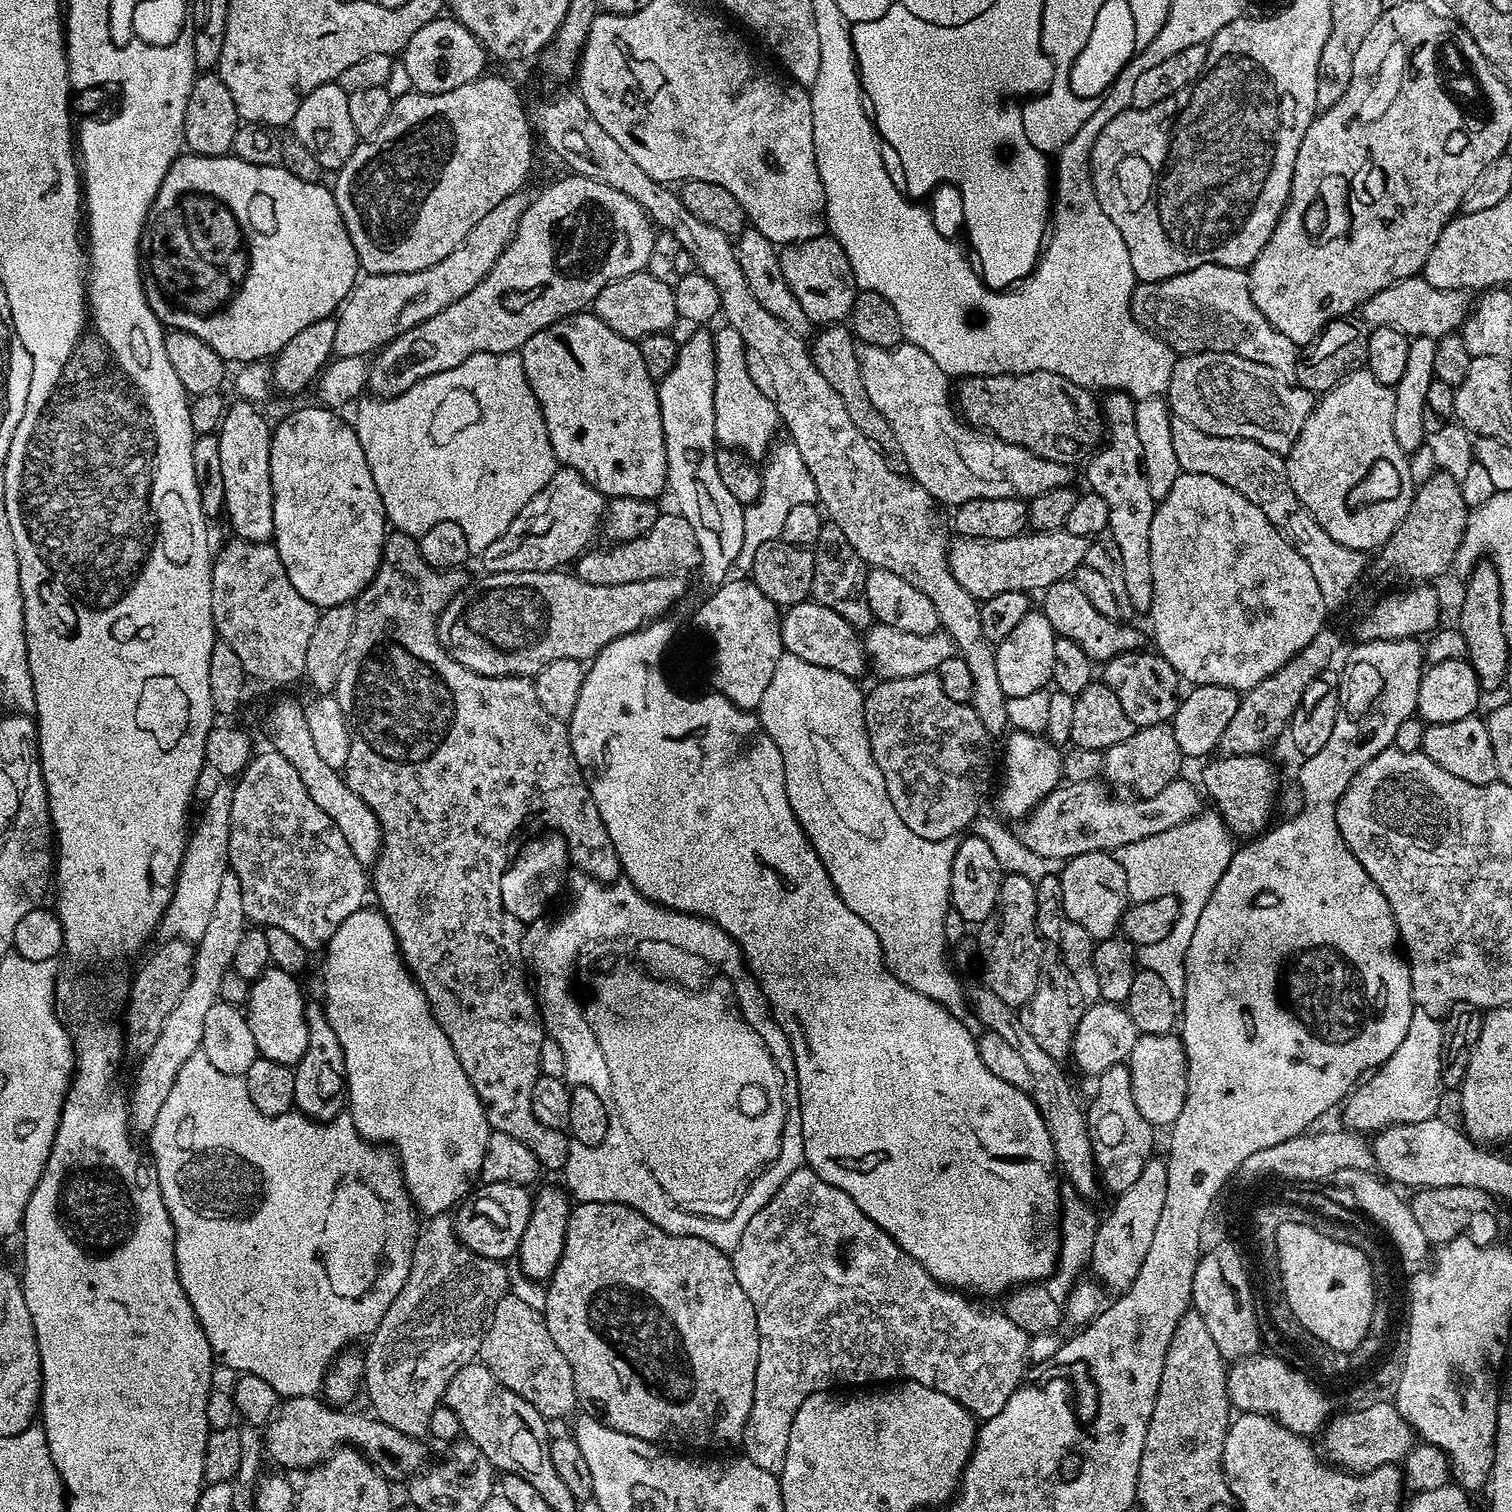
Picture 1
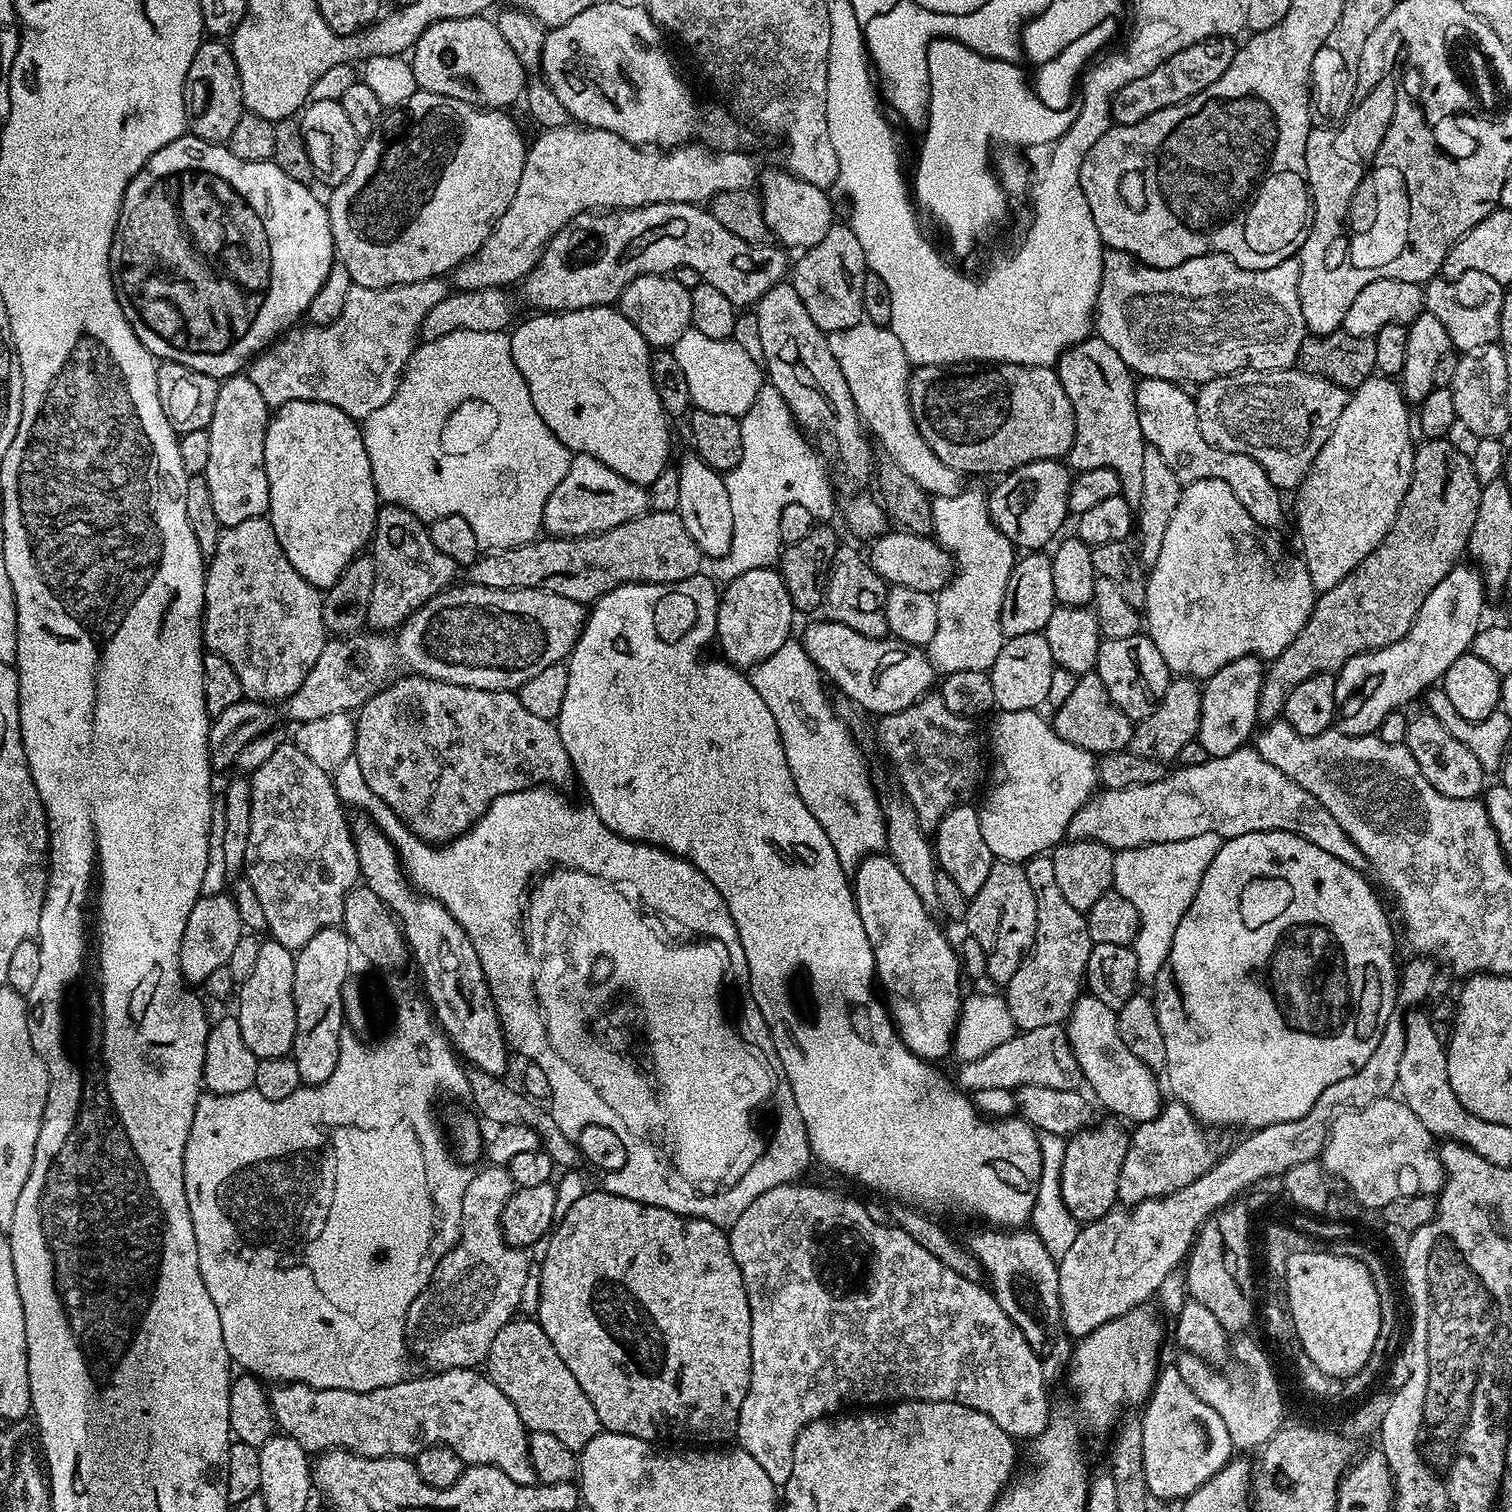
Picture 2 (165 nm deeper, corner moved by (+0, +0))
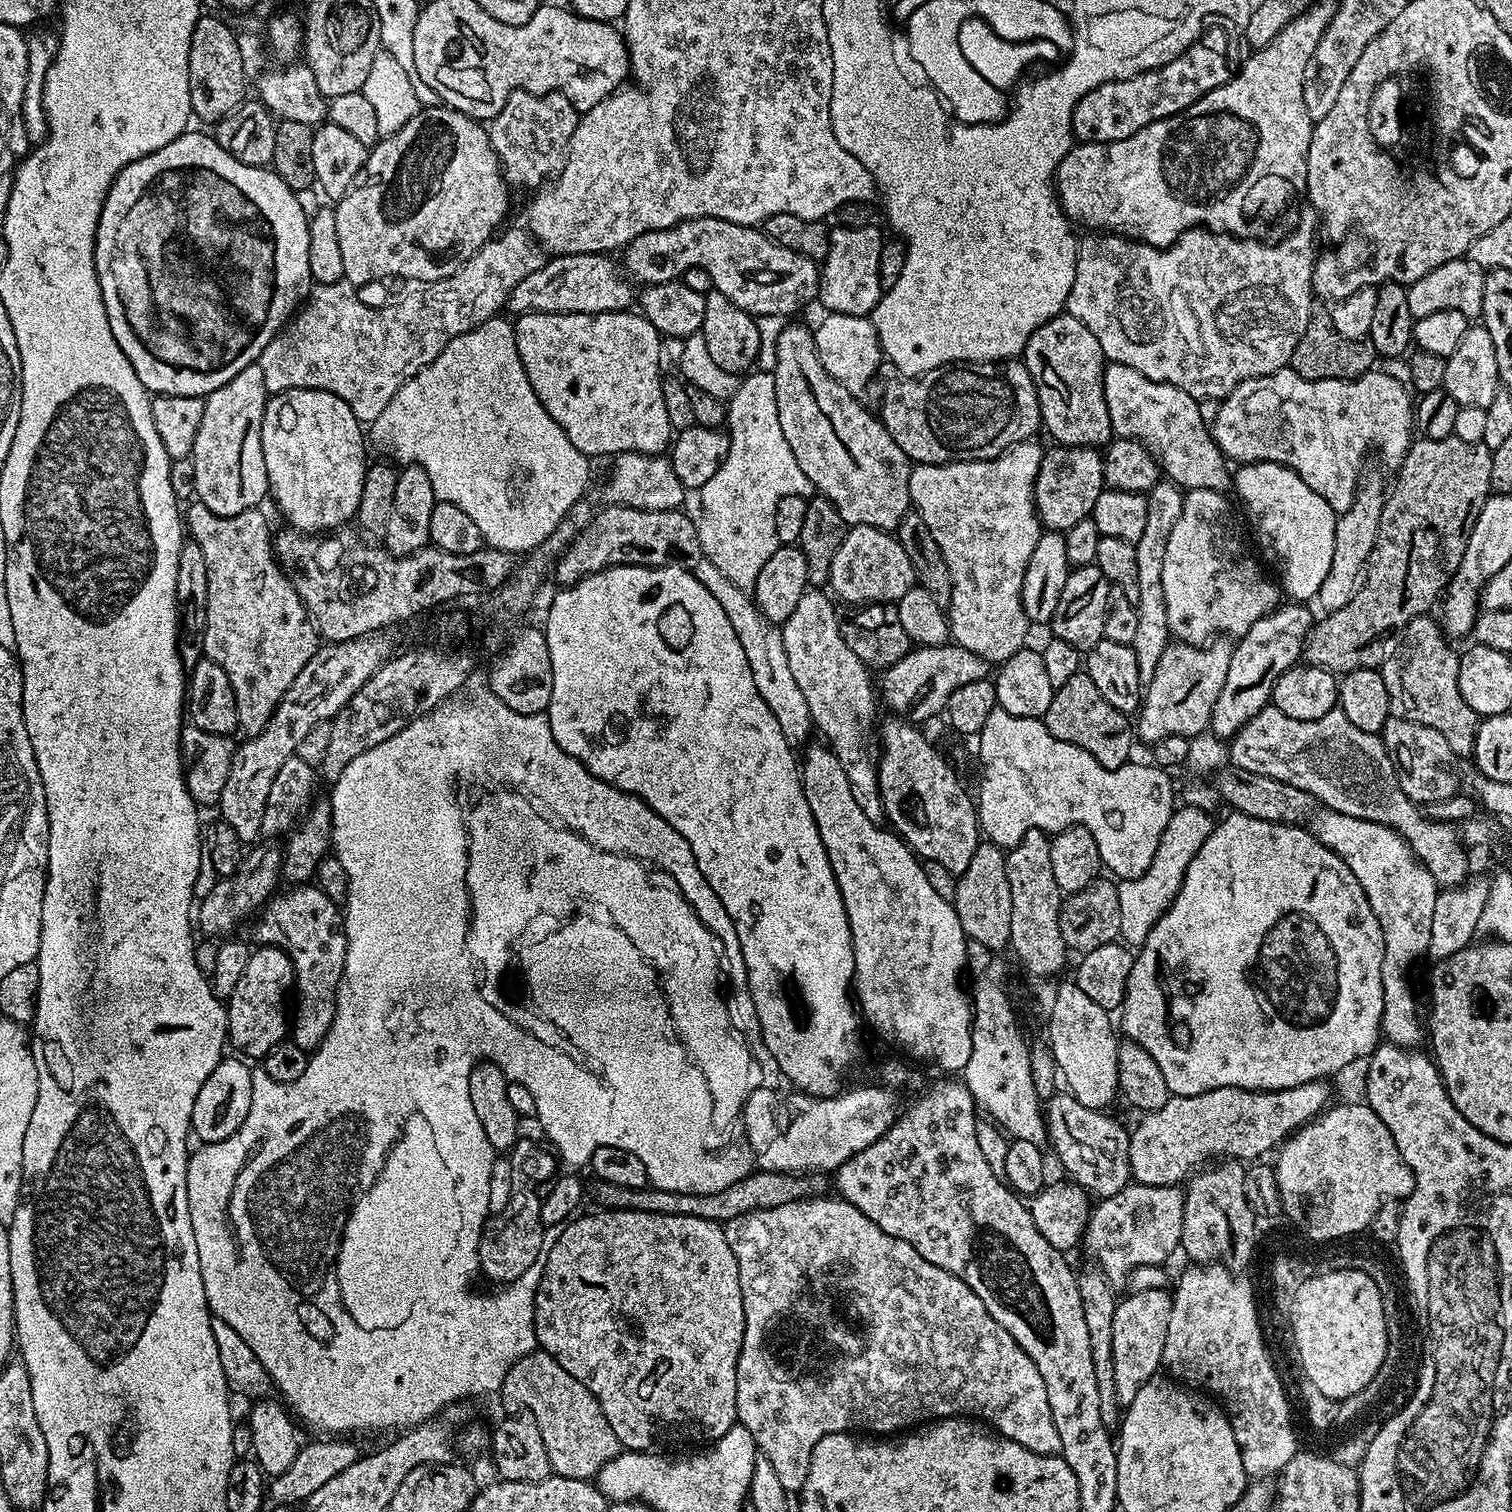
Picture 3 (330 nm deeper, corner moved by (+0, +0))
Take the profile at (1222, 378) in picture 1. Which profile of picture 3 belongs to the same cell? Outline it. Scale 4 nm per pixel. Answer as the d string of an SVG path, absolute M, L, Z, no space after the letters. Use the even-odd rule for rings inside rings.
M1285 366L1268 376L1260 376L1257 380L1243 380L1230 395L1219 401L1217 408L1220 409L1216 412L1216 421L1214 419L1211 421L1210 431L1215 436L1216 444L1221 452L1229 461L1235 462L1237 465L1274 462L1286 466L1290 470L1294 470L1294 474L1298 474L1302 478L1302 482L1306 482L1306 486L1310 486L1310 490L1314 490L1314 494L1322 494L1322 498L1326 498L1326 502L1330 502L1332 509L1339 514L1350 510L1350 506L1356 500L1356 490L1362 480L1360 467L1364 464L1364 455L1371 448L1384 448L1384 456L1388 459L1392 470L1399 469L1400 464L1403 463L1408 447L1414 439L1414 400L1413 397L1408 397L1407 391L1409 392L1409 389L1401 381L1386 375L1383 370L1373 370L1360 376L1357 380L1307 380L1299 376L1292 367Z

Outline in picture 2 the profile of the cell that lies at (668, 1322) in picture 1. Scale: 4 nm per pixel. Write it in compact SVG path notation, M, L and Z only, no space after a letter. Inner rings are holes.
M603 1190L578 1197L563 1216L564 1213L546 1240L548 1249L540 1264L540 1301L536 1304L534 1316L546 1338L550 1338L554 1350L558 1350L558 1358L570 1366L570 1374L574 1374L574 1378L578 1378L578 1386L586 1390L586 1398L590 1398L590 1406L594 1406L598 1414L601 1429L621 1432L649 1442L660 1442L660 1439L693 1440L696 1446L720 1446L731 1441L738 1430L742 1402L746 1402L746 1394L750 1390L752 1327L750 1302L742 1282L742 1270L738 1270L738 1262L734 1262L728 1232L714 1222L685 1218L670 1210L631 1201Z

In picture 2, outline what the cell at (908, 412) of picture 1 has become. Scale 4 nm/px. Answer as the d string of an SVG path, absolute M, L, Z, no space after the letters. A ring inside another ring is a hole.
M861 322L858 326L847 330L827 333L827 338L830 354L834 354L838 367L846 378L846 386L850 386L850 398L854 398L854 406L858 410L863 427L871 433L874 440L876 435L875 443L877 445L880 443L884 447L883 455L898 462L898 466L902 466L902 470L906 470L906 474L910 474L910 478L914 478L914 482L918 482L918 486L922 486L922 490L933 497L949 496L961 491L961 473L944 464L942 458L934 454L934 450L926 444L926 438L922 438L916 420L912 416L912 403L908 397L910 365L906 358L906 350L902 350L902 342L898 342L891 327Z

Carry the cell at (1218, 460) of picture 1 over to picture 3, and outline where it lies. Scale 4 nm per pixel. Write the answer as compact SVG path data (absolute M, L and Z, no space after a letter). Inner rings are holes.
M1109 363L1104 370L1104 393L1106 394L1106 410L1110 410L1110 422L1112 423L1113 433L1117 437L1127 438L1129 440L1137 440L1142 442L1155 455L1156 459L1160 461L1160 467L1163 475L1167 477L1171 483L1179 486L1184 490L1191 490L1194 488L1205 488L1206 490L1214 490L1215 492L1227 493L1230 488L1230 467L1229 461L1226 459L1219 446L1216 444L1216 438L1210 431L1209 421L1204 421L1204 416L1200 413L1202 408L1201 401L1194 399L1190 394L1186 394L1186 390L1178 390L1178 386L1167 384L1166 382L1154 382L1150 378L1146 378L1146 374L1138 374L1138 370L1134 370L1130 366L1122 366L1121 364Z

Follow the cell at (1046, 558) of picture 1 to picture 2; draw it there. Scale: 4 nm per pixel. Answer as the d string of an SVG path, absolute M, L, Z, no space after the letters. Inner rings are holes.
M889 530L882 536L871 541L872 549L867 549L868 565L877 572L889 585L910 586L910 590L937 593L944 589L954 575L954 561L952 555L940 545L932 536L919 536L913 532L903 530Z

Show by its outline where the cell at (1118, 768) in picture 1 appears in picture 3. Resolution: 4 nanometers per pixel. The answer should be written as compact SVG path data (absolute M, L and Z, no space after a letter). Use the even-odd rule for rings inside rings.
M1224 638L1207 646L1169 643L1162 658L1158 658L1158 666L1154 666L1154 674L1146 681L1143 689L1142 703L1134 720L1135 735L1139 739L1141 736L1145 745L1151 746L1162 738L1191 738L1209 731L1214 702L1218 702L1218 694L1222 694L1222 682L1226 682L1226 670L1230 670L1232 649L1233 645Z

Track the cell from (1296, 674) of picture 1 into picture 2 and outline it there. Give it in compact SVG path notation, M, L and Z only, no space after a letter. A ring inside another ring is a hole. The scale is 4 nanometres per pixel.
M1447 438L1425 440L1416 448L1412 481L1386 538L1382 538L1381 544L1348 577L1342 578L1333 589L1317 595L1316 605L1298 638L1294 638L1294 642L1290 642L1290 646L1267 665L1258 698L1261 721L1271 722L1283 717L1286 698L1290 698L1290 690L1294 690L1298 682L1306 682L1306 678L1323 672L1335 674L1350 658L1390 646L1408 633L1418 610L1422 610L1422 602L1426 602L1426 594L1430 594L1430 590L1434 590L1434 586L1438 586L1438 582L1461 563L1470 530L1474 530L1481 487L1474 474L1471 456L1462 454L1462 450L1454 450Z

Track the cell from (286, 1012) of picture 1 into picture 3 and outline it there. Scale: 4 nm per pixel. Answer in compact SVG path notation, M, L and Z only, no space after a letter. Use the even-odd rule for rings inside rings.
M279 946L256 948L242 973L234 994L226 1002L228 1010L228 1039L241 1057L262 1058L290 1032L290 993L294 988L292 960Z

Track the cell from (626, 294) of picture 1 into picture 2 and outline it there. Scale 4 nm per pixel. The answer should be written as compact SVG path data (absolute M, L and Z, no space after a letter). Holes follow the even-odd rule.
M672 274L639 276L624 289L618 301L618 311L646 338L646 342L656 350L668 350L692 327L691 291L675 280Z

